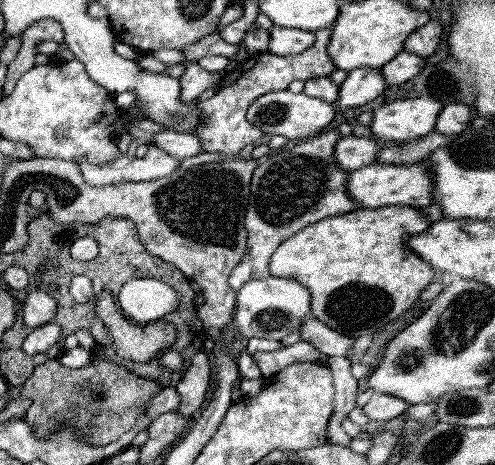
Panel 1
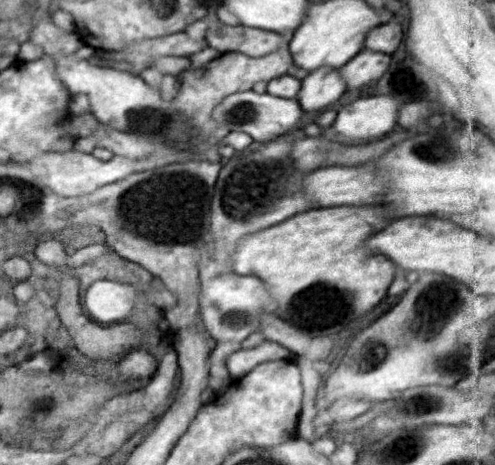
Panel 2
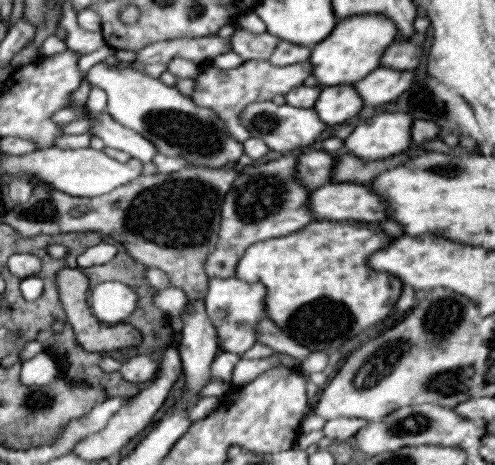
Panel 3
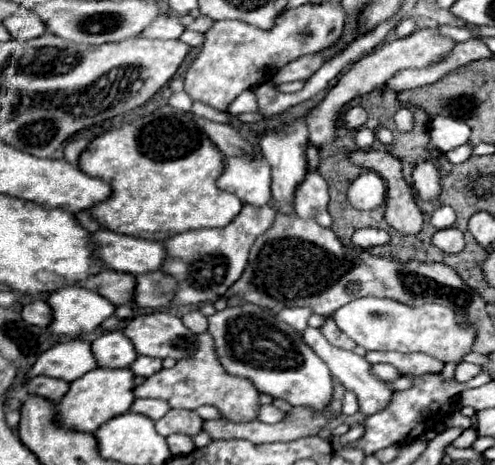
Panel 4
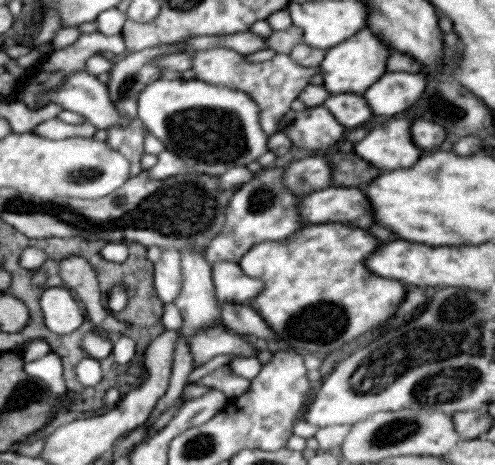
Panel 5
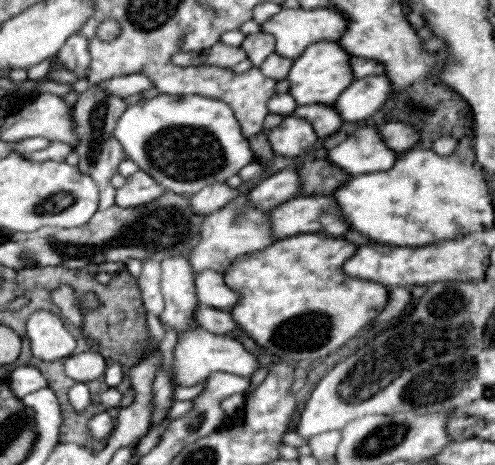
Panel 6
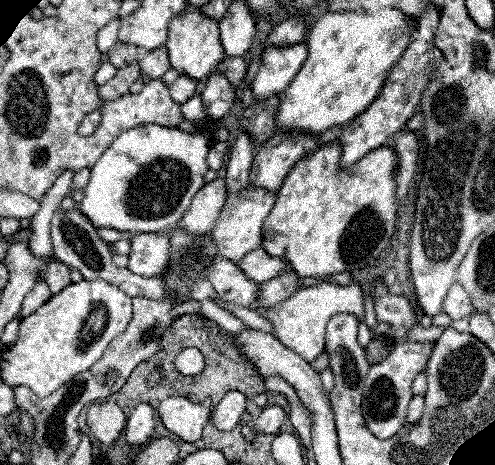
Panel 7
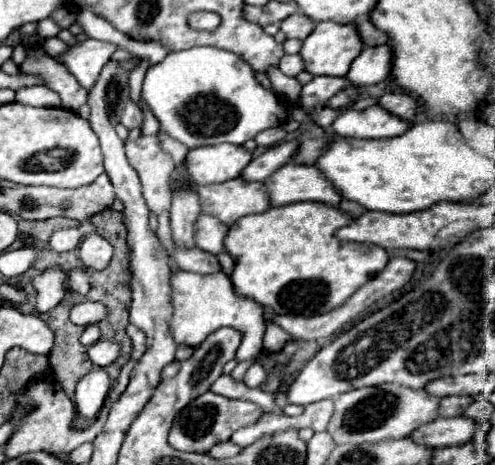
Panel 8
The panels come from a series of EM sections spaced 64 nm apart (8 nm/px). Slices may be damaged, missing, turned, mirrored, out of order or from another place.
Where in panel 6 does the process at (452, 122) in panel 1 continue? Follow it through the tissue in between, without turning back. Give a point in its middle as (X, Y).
(400, 138)

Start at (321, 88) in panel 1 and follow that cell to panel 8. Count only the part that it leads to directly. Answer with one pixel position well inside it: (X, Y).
(291, 65)

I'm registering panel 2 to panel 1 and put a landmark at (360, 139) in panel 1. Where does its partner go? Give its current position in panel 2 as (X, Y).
(325, 137)

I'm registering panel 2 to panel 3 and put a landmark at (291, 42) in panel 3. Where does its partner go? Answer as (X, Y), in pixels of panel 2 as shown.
(268, 33)

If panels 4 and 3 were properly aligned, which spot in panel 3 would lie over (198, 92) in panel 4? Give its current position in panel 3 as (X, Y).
(292, 375)

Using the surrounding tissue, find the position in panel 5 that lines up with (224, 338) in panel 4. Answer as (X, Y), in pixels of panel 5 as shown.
(243, 133)

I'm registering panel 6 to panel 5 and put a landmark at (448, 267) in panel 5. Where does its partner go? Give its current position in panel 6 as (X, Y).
(433, 265)

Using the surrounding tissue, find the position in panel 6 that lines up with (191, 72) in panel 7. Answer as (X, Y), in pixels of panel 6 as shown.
(294, 97)

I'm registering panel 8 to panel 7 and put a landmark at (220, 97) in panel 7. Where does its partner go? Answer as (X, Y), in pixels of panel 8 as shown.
(315, 98)

